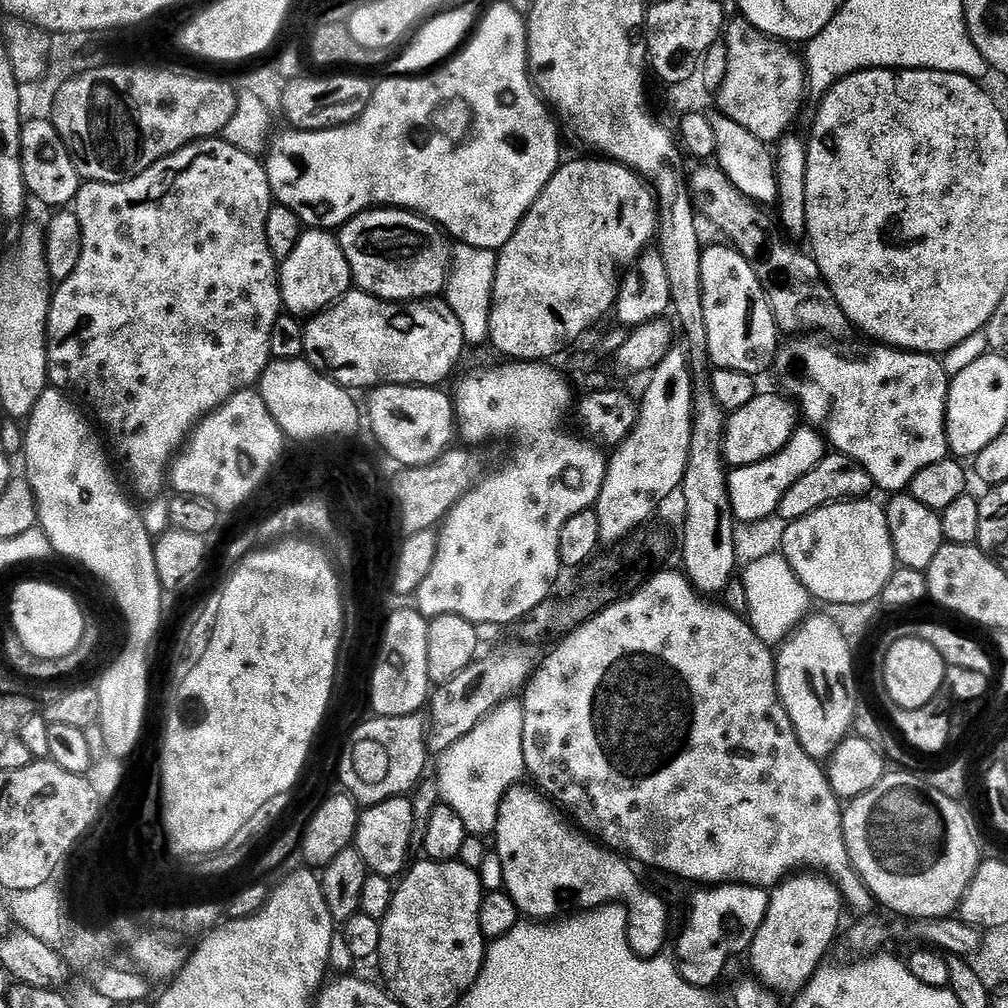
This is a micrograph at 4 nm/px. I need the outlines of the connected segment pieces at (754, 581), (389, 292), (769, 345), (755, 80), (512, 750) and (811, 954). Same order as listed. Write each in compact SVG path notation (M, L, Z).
M775 554L762 558L761 561L745 567L742 579L748 599L747 619L764 644L776 646L787 640L809 615L808 591L804 589L804 583L794 574L794 570L783 555Z
M377 206L345 222L338 239L355 287L361 292L393 302L428 302L447 289L454 248L449 237L423 216L391 206Z
M723 243L713 248L705 247L702 258L702 290L704 291L704 309L706 310L706 338L708 339L707 359L713 360L716 368L738 370L742 374L759 377L769 367L775 365L778 343L778 329L772 307L768 301L768 294L754 274L750 262L741 252Z
M743 18L729 23L726 28L728 65L726 78L718 93L719 111L725 112L738 126L746 126L754 138L769 142L779 141L789 131L806 97L806 64L791 52L787 43L773 40L759 32Z
M513 698L500 704L470 734L454 746L439 753L438 783L443 803L450 805L462 818L469 836L488 838L496 831L504 795L525 779L524 766L524 706Z
M792 874L787 878L780 881L771 889L769 895L769 908L766 910L765 920L761 924L761 928L758 930L755 938L750 947L750 955L752 954L752 968L756 971L755 977L764 984L765 987L777 990L779 993L785 994L790 990L798 989L802 984L807 985L811 981L812 977L816 975L822 968L824 963L824 955L832 948L832 943L836 940L836 931L840 928L840 919L843 918L844 912L846 913L846 901L844 899L844 893L840 891L840 885L835 880L829 878L824 874L814 874L818 876L800 876L804 874Z

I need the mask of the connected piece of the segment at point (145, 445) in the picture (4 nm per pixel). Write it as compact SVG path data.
M222 138L187 144L133 180L121 184L84 182L77 192L74 211L82 226L84 245L78 266L74 266L74 274L59 281L57 288L60 289L53 291L50 296L48 378L51 387L63 390L84 408L88 407L108 427L108 436L112 439L113 446L124 455L124 460L128 463L133 486L144 496L156 496L166 488L166 473L170 463L192 429L209 412L215 412L223 406L234 393L251 389L272 360L270 330L274 330L274 322L282 315L278 262L270 255L270 246L266 242L266 214L270 214L273 203L267 167L257 157L238 150L238 146L230 146Z

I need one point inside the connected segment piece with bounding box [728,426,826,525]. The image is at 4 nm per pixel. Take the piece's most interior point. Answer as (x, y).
(755, 492)

